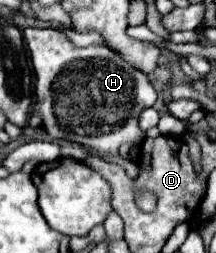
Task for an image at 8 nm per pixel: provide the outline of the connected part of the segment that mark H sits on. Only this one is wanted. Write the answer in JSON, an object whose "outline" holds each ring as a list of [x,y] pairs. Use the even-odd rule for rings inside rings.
{"outline":[[[27,27],[23,35],[35,69],[35,111],[41,113],[51,137],[81,143],[99,157],[121,155],[119,147],[123,143],[133,147],[145,139],[145,131],[139,127],[139,115],[143,109],[153,107],[159,97],[145,73],[125,63],[109,47],[75,47],[57,29]]]}

